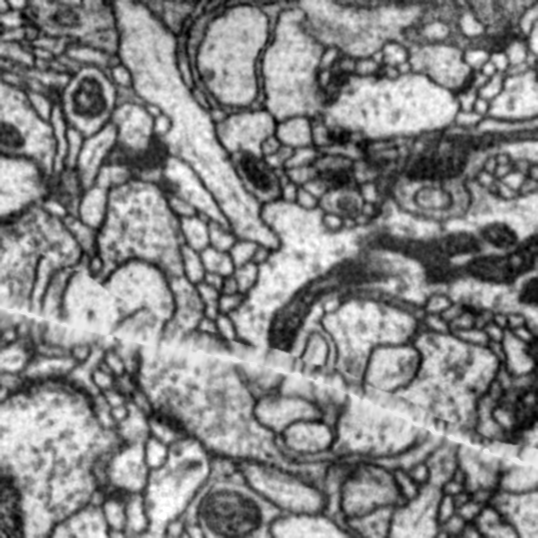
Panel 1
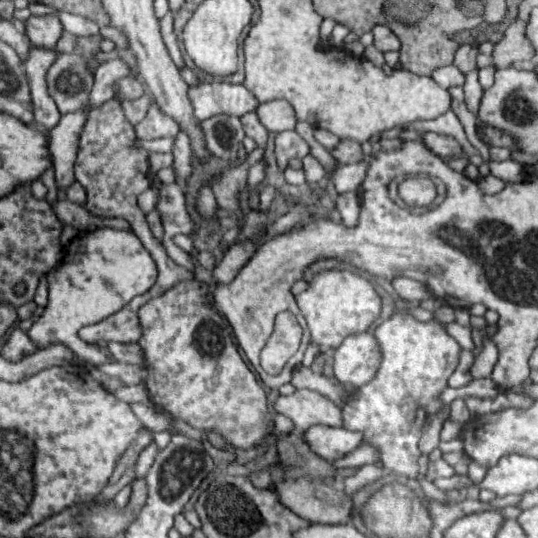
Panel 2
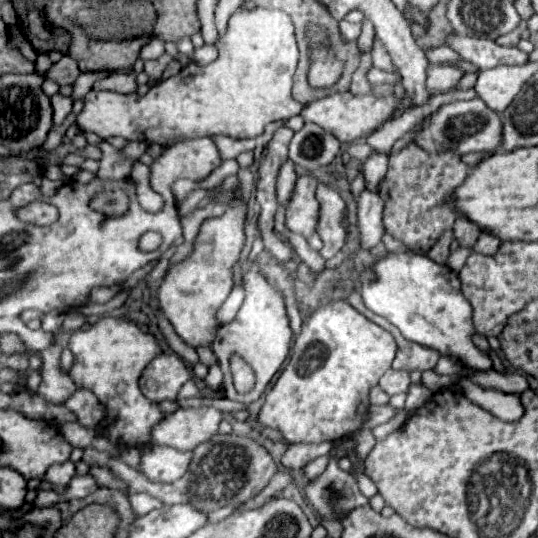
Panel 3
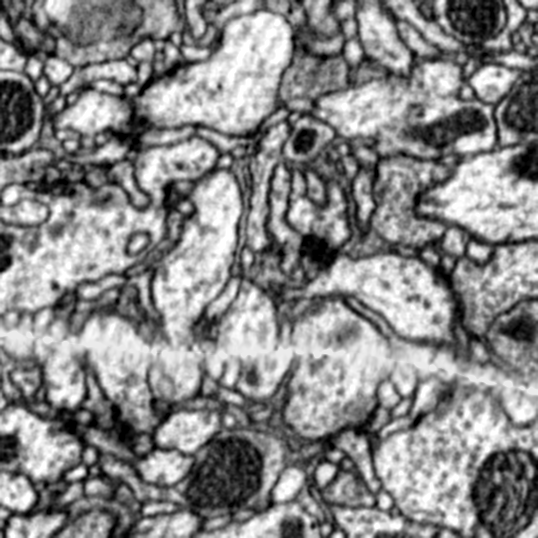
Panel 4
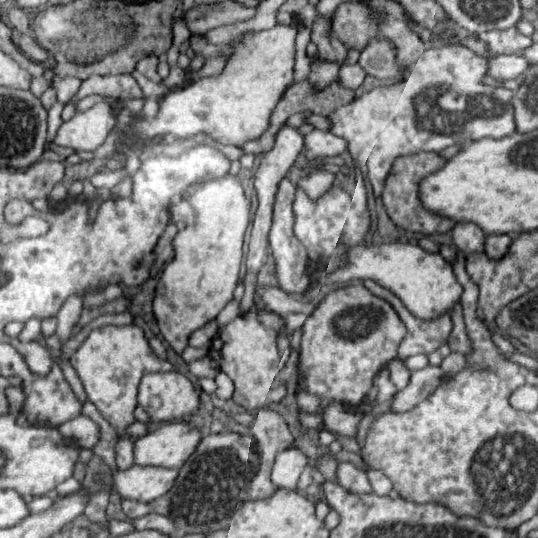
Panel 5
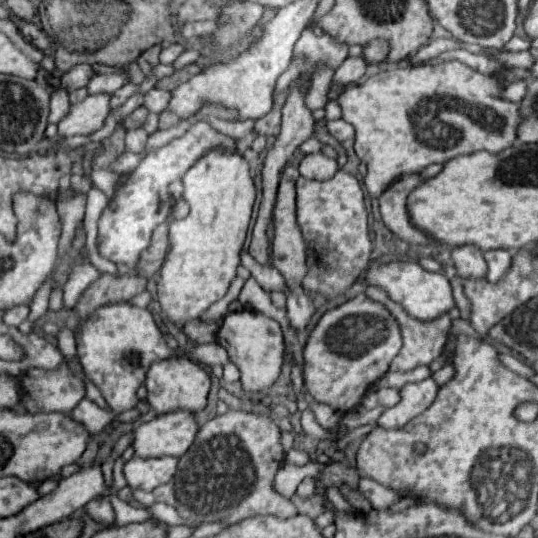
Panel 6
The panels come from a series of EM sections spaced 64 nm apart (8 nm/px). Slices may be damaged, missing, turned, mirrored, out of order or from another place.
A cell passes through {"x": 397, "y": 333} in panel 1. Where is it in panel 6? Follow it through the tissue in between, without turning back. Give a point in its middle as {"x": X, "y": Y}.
{"x": 204, "y": 249}

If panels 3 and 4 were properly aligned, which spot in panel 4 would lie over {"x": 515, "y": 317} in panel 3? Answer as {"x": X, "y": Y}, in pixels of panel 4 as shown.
{"x": 506, "y": 316}

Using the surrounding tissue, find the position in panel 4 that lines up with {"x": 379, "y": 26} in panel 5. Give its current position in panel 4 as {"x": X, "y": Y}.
{"x": 374, "y": 11}

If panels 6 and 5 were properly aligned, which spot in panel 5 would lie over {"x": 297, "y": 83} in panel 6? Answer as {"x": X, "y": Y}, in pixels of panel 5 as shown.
{"x": 293, "y": 97}

